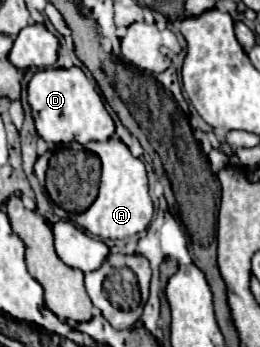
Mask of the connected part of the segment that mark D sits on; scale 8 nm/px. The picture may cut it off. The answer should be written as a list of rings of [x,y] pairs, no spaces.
[[[40,69],[28,83],[28,103],[38,135],[50,143],[70,143],[72,139],[86,145],[88,141],[108,141],[114,135],[114,121],[106,111],[94,83],[82,69]]]

